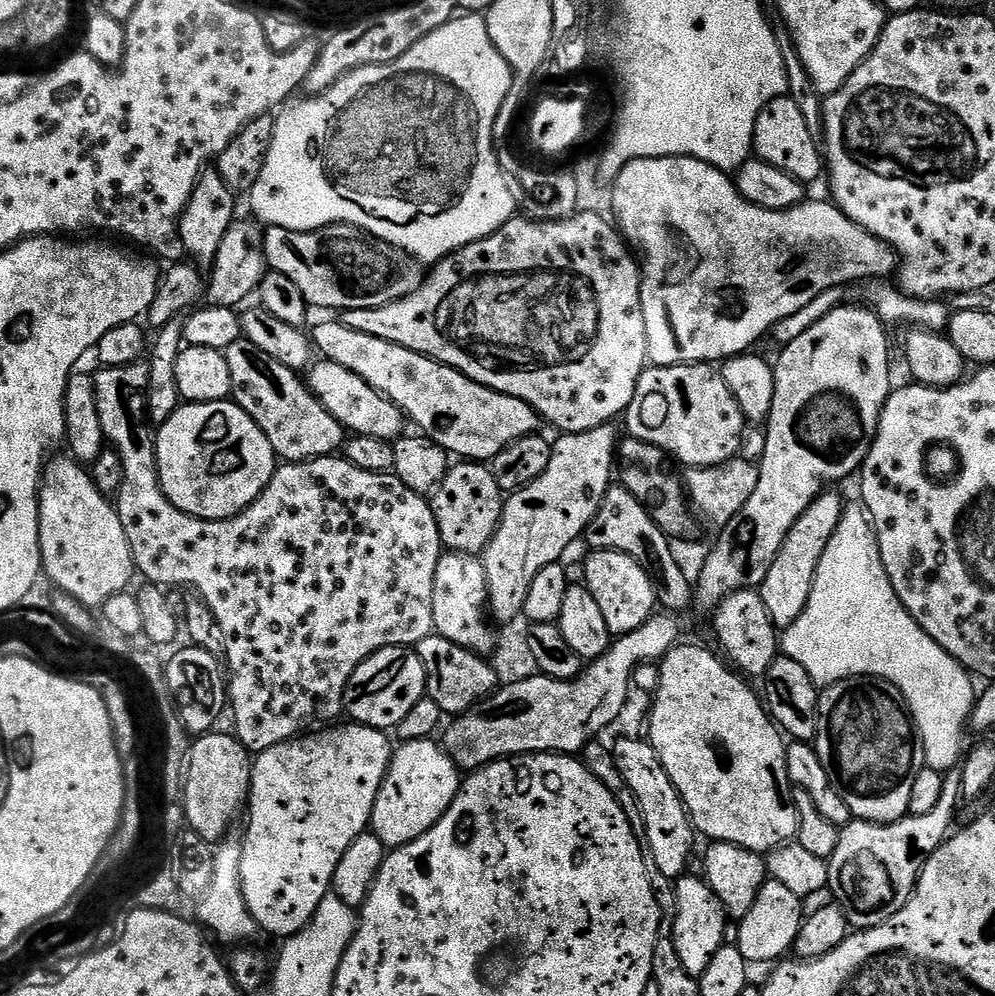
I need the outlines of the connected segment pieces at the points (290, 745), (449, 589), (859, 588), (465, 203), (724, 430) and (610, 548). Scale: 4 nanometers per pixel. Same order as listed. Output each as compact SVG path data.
M347 723L328 726L323 730L313 731L311 734L297 736L294 740L287 740L285 744L270 746L270 750L259 753L252 761L252 790L248 794L246 805L248 833L242 836L244 849L242 850L240 873L242 874L242 894L246 898L246 906L252 917L256 919L261 933L269 932L272 936L287 938L301 932L311 922L312 915L318 910L318 906L329 896L334 870L338 870L338 862L342 862L342 854L346 854L346 850L350 850L350 842L357 840L372 823L374 802L378 798L378 790L382 786L384 776L388 773L388 767L392 764L394 744L387 731L371 728L365 724Z
M445 551L438 562L438 570L434 570L435 635L488 658L498 647L498 632L492 629L491 623L483 559L467 556L464 552Z
M845 507L838 530L834 530L834 538L830 538L830 546L826 546L822 562L818 562L806 610L802 610L794 626L783 629L782 652L794 658L794 662L799 662L820 690L853 678L875 678L890 682L902 694L916 724L918 742L924 748L925 765L947 774L961 763L966 752L964 728L966 732L978 695L977 689L972 689L973 677L949 652L942 650L942 646L938 646L938 642L934 642L934 638L930 638L930 634L926 634L902 606L886 574L886 566L882 566L876 530L863 507Z
M480 14L457 15L442 26L438 26L438 30L426 34L422 42L414 42L414 46L410 46L410 50L406 50L402 58L389 64L362 66L358 70L348 72L338 82L334 82L330 90L320 92L317 96L308 96L303 98L304 100L297 99L295 101L297 104L293 108L285 107L275 117L274 142L270 142L270 154L266 154L266 166L262 166L262 175L250 194L252 212L257 216L253 217L261 225L295 232L317 232L319 228L328 228L332 224L353 224L354 227L361 228L379 240L392 244L405 256L411 256L413 260L424 266L434 265L439 260L445 260L449 254L459 248L465 248L467 244L493 236L507 220L517 215L516 196L512 193L510 186L512 184L508 176L500 168L495 136L495 120L513 87L513 70L491 41L485 17Z
M708 362L675 364L669 368L645 367L638 382L638 390L628 407L627 420L628 436L658 446L669 457L677 456L672 458L688 468L709 468L735 460L741 455L740 447L744 444L746 421L742 410L738 402L734 402L734 394L730 394L730 386L726 386L720 368Z
M613 486L608 489L600 509L594 514L594 518L586 526L583 539L588 540L588 548L602 552L621 552L634 562L638 562L648 575L652 577L658 593L658 604L661 609L673 614L684 614L684 611L694 604L694 584L684 573L682 565L676 561L672 553L673 541L657 526L654 518L650 518L648 511L630 494L630 490Z

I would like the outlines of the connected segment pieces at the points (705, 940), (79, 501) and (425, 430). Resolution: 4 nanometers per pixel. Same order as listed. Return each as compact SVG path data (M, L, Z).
M683 875L675 881L676 914L672 917L672 941L678 958L682 958L682 966L686 966L686 974L699 978L706 974L706 966L710 966L710 958L725 947L724 920L726 913L722 902L714 894L708 881L690 875Z
M64 456L47 461L40 481L42 572L63 595L74 598L84 608L100 610L114 594L129 591L136 563L115 503L99 492L87 467Z
M332 318L332 320L328 320L325 324L320 324L316 329L311 329L310 339L315 346L315 349L325 358L330 361L334 361L339 365L344 366L348 370L352 370L354 373L358 374L359 377L363 378L368 385L374 386L375 389L378 389L379 392L383 393L384 396L388 396L391 398L394 403L399 406L401 410L403 410L405 417L409 421L412 420L417 424L419 431L423 433L423 435L427 436L429 440L433 440L438 446L442 446L445 452L451 454L456 458L463 458L468 462L488 462L491 461L492 457L496 456L500 451L503 450L506 446L510 446L514 442L518 442L522 438L526 438L527 436L533 435L537 431L536 427L541 427L542 421L539 416L536 415L535 410L529 406L526 402L522 402L518 398L514 398L513 396L507 396L506 394L502 394L501 392L495 392L493 388L487 388L486 386L482 386L478 382L474 382L470 377L462 375L458 370L454 370L453 368L448 368L444 364L439 364L436 360L431 360L428 356L423 356L422 354L418 354L414 350L406 350L405 347L398 346L396 343L386 342L382 338L374 338L370 334L362 334L358 330L350 330L344 324L341 324L339 319Z

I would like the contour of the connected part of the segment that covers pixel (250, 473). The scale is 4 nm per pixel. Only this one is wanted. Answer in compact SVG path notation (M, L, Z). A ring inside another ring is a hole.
M231 399L201 404L181 403L165 424L159 425L156 437L156 457L160 485L178 510L203 520L231 520L249 508L264 493L264 487L276 473L278 457L266 434Z

